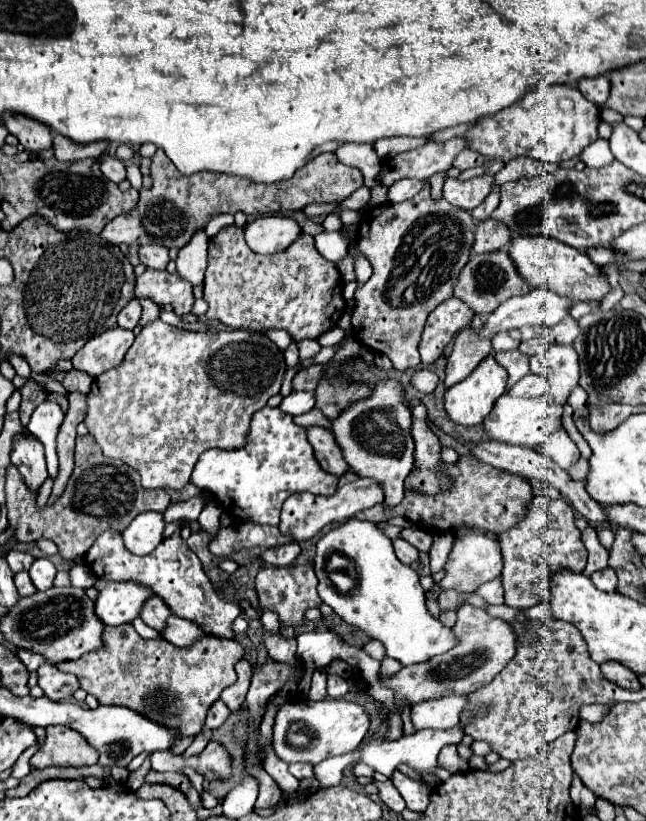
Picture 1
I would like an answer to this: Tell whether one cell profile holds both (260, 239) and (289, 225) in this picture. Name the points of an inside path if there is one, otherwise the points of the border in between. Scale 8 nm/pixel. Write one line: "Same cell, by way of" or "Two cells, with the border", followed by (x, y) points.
Same cell, by way of (271, 235)

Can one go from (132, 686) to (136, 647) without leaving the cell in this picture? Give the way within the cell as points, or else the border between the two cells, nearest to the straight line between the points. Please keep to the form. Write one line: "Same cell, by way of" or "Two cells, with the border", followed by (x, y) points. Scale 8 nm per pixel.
Same cell, by way of (133, 667)

